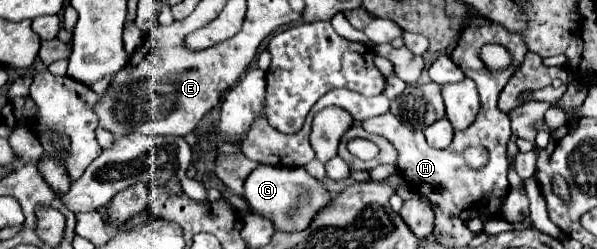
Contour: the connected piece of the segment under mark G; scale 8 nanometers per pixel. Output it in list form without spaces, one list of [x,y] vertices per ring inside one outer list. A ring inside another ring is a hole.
[[[257,166],[245,180],[245,200],[253,212],[267,216],[275,222],[275,228],[281,232],[303,230],[309,226],[317,210],[321,210],[329,200],[329,190],[315,178],[311,178],[305,168],[275,168],[275,166]]]

